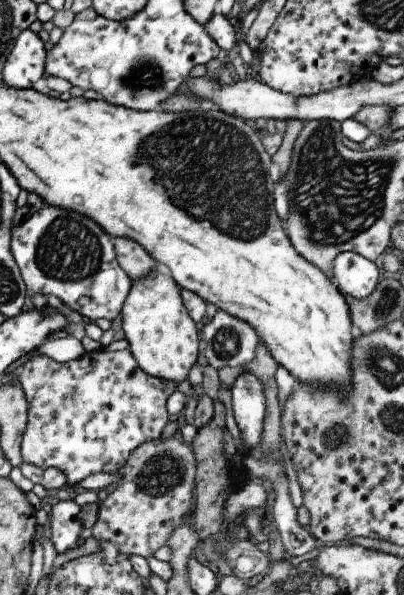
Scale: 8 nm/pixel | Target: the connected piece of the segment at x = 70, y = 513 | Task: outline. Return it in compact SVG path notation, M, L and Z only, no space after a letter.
M73 501L56 502L49 505L49 534L51 544L57 553L77 548L86 531L79 520L80 507Z

